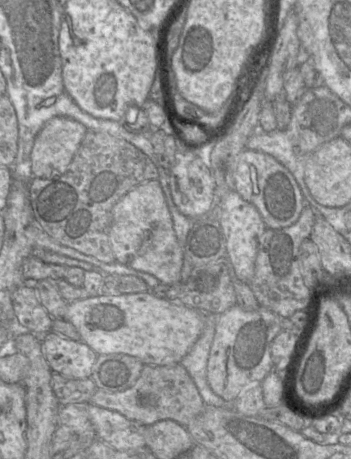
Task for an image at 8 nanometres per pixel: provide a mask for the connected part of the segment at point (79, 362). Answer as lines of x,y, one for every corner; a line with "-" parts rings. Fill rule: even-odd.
55,332
42,337
46,360
54,373
68,379
90,378
98,354
84,341
74,341

